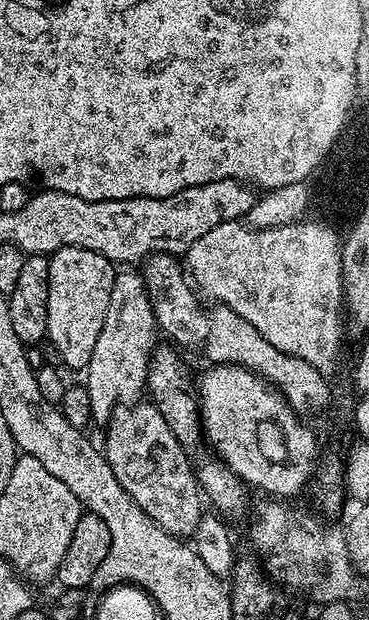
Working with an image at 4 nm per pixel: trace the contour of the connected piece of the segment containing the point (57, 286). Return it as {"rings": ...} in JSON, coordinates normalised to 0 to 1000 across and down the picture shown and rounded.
{"rings":[[[171,397],[130,410],[130,418],[127,550],[157,563],[179,590],[220,598],[249,579],[268,537],[279,534],[320,435],[309,423],[225,398]]]}

